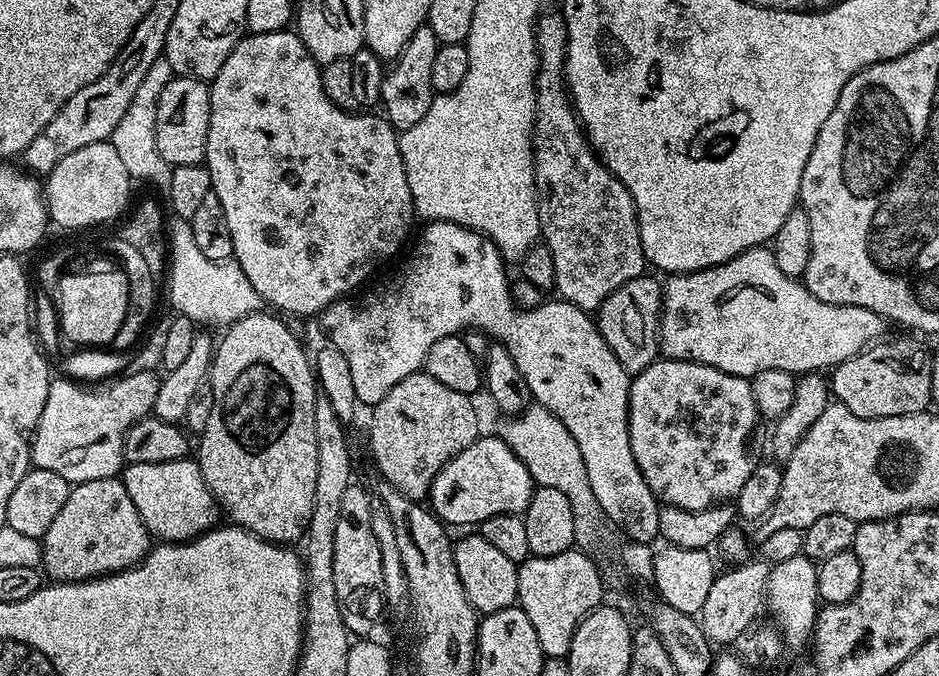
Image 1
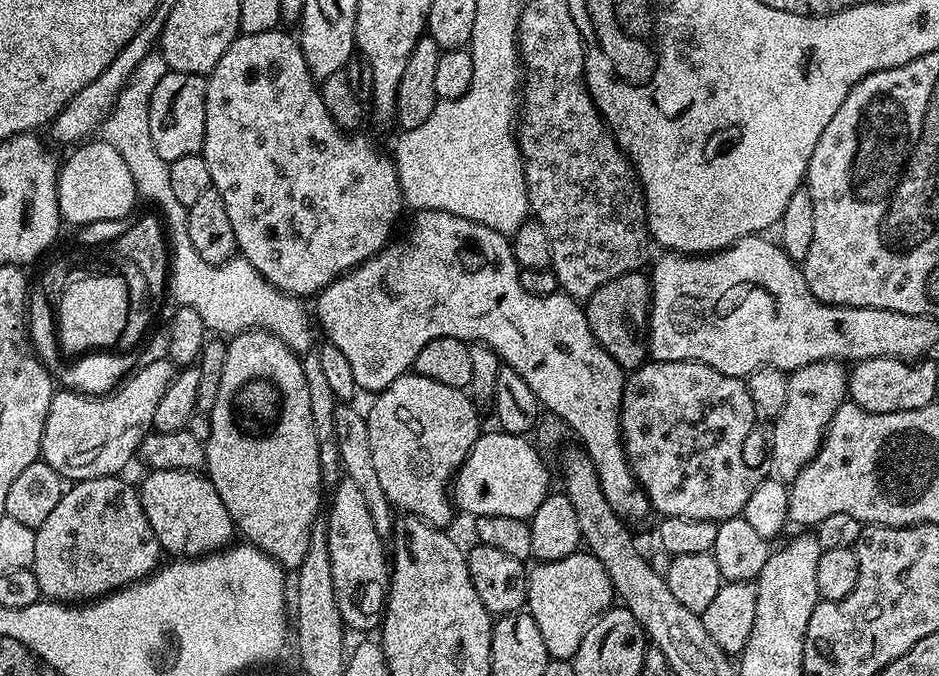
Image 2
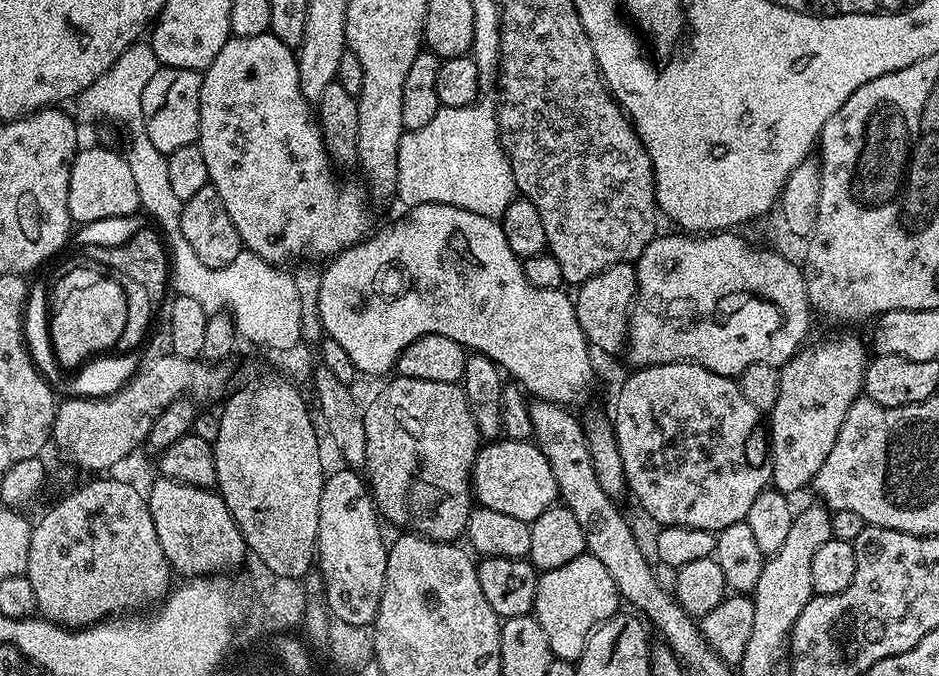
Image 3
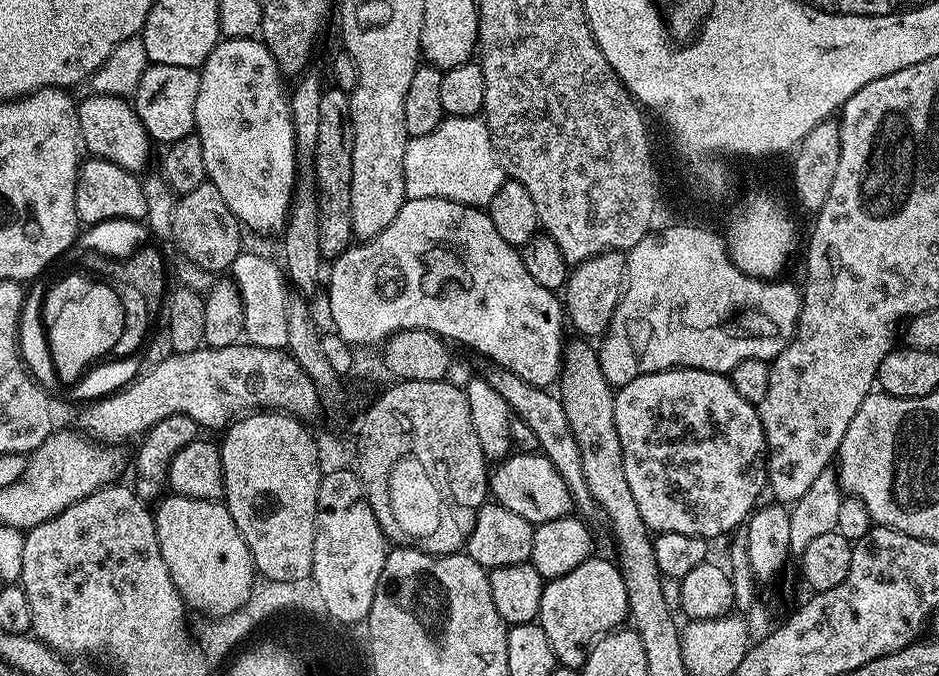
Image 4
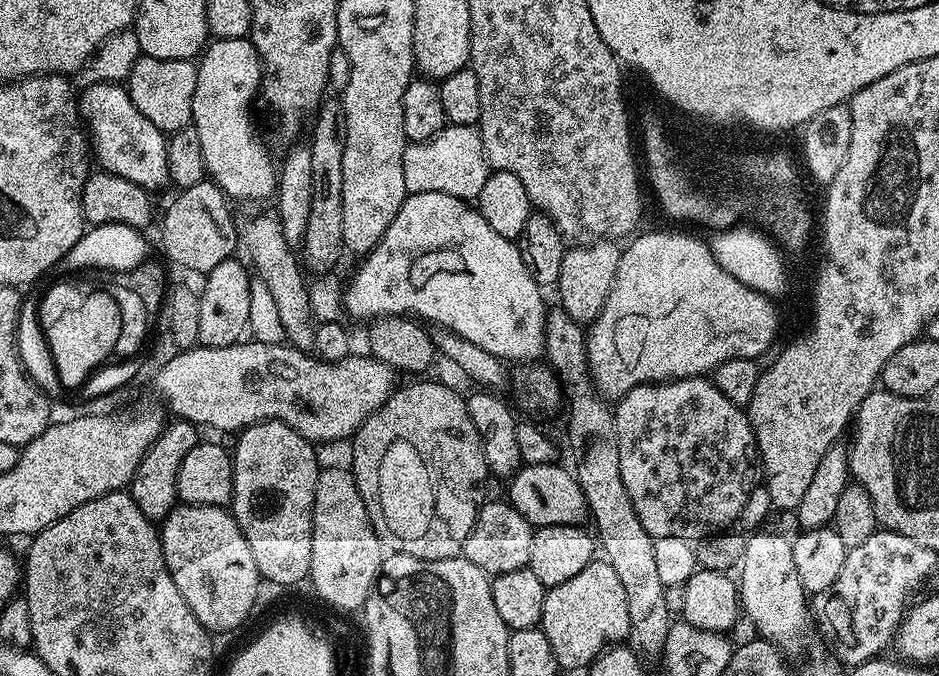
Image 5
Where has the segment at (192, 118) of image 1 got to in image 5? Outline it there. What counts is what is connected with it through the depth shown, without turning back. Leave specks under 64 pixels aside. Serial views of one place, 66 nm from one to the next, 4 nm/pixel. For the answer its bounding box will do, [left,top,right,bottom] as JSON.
[126,55,197,134]

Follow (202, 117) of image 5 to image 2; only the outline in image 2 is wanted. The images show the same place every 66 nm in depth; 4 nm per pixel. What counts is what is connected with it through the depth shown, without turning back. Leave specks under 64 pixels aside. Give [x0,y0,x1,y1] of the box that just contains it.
[202,30,405,298]

